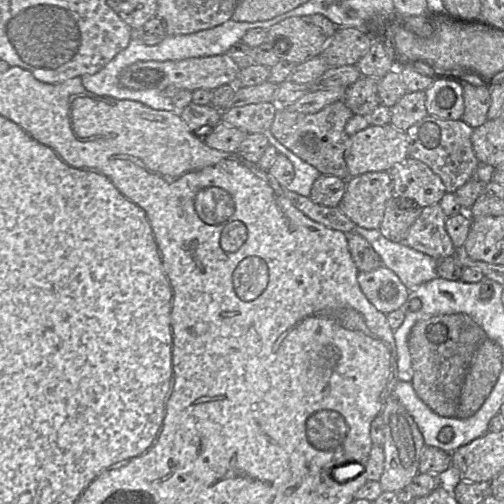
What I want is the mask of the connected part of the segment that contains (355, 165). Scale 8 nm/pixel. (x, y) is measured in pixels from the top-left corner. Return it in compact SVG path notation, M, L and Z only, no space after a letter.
M369 125L353 134L345 153L349 176L367 172L388 172L408 157L409 138L406 131L389 125Z

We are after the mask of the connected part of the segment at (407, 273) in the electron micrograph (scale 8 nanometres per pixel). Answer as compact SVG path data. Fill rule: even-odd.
M358 225L354 232L364 237L381 257L383 266L392 270L410 291L438 277L438 260L416 251L404 242L393 242L379 231Z

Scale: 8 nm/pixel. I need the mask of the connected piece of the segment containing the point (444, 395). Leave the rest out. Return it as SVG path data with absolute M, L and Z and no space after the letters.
M465 313L432 316L413 326L408 338L413 369L411 384L417 396L436 414L448 418L456 417L470 364L486 338L483 328Z

